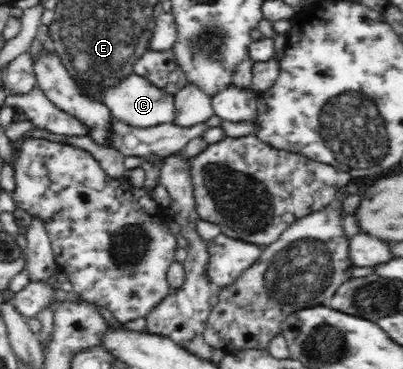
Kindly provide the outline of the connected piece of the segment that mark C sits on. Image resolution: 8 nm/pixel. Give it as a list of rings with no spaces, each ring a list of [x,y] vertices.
[[[132,73],[120,83],[119,87],[112,87],[104,95],[105,106],[111,111],[111,115],[118,121],[134,128],[150,128],[162,123],[170,123],[175,116],[175,99],[173,94],[166,92],[164,88],[156,87],[143,76]]]

